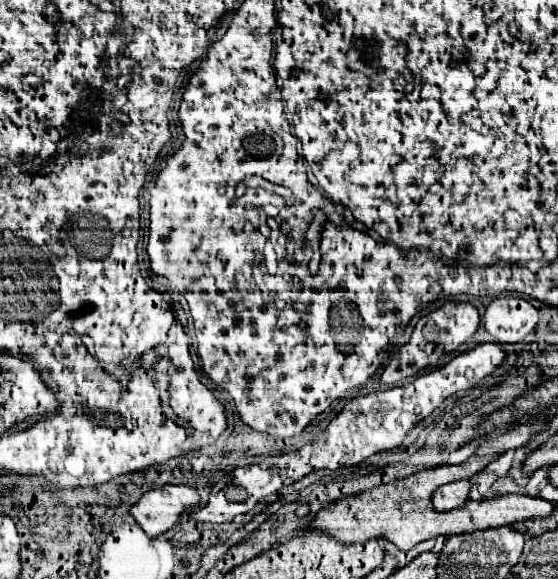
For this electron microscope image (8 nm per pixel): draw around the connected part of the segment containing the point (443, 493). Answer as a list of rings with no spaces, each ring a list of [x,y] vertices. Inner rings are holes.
[[[458,480],[458,482],[450,482],[446,486],[440,486],[434,492],[434,508],[438,508],[440,512],[444,510],[452,510],[452,508],[460,508],[462,504],[466,504],[468,494],[470,494],[470,480]]]

